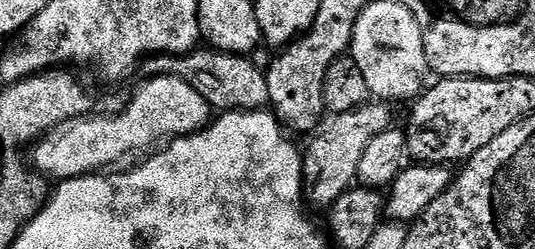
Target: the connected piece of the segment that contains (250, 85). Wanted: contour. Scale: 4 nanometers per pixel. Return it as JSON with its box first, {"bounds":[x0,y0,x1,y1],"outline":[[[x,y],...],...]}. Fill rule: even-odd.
{"bounds":[159,49,270,109],"outline":[[[197,49],[179,57],[159,60],[161,72],[184,79],[216,109],[250,109],[269,102],[270,88],[263,70],[252,64],[251,58],[231,55],[215,49]],[[204,50],[204,51],[203,51]]]}

